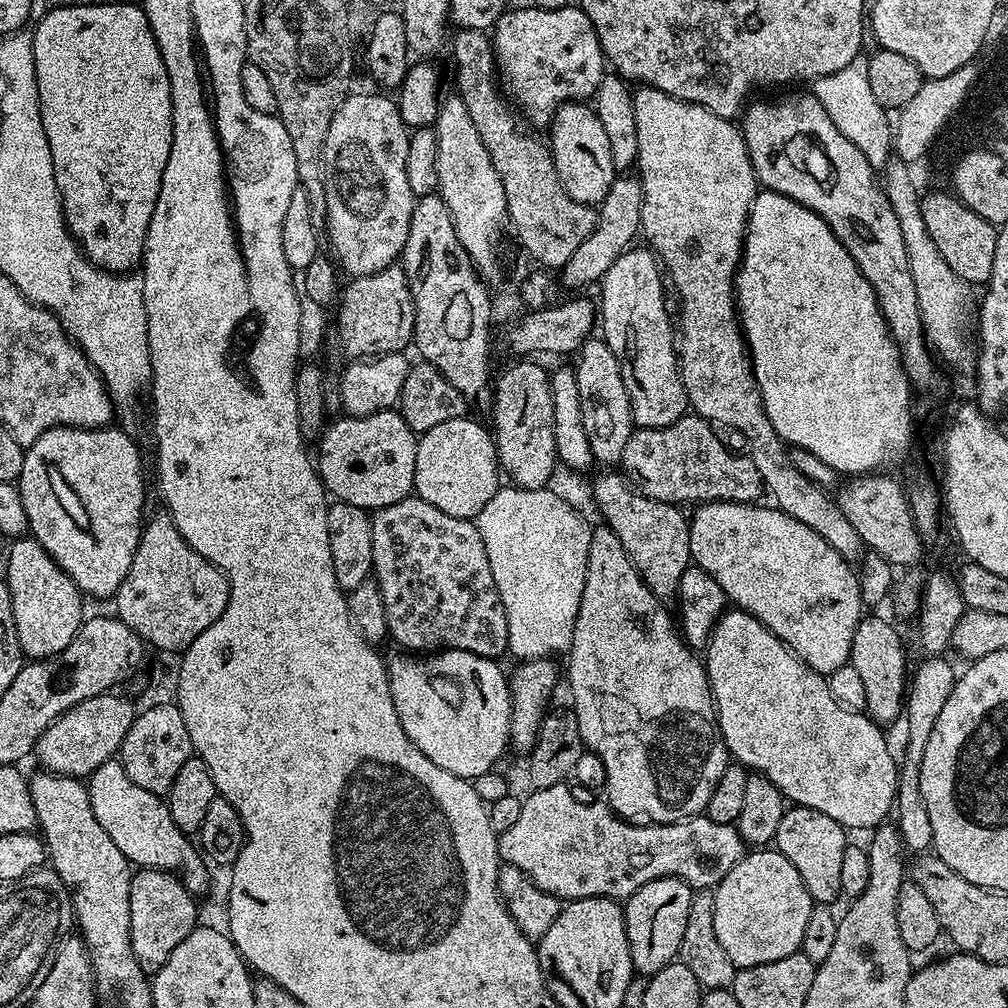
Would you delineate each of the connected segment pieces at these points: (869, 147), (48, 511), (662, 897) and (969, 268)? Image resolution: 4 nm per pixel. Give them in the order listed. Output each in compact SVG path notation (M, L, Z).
M859 56L850 65L834 74L824 75L811 83L812 94L822 102L823 109L830 115L838 130L866 155L874 168L885 167L891 155L892 128L888 120L889 113L871 93L869 64L865 57Z
M117 426L102 428L51 428L46 430L34 443L27 445L22 462L22 474L18 487L22 494L22 506L26 506L26 518L31 539L37 540L49 554L62 566L62 570L75 582L85 597L108 596L115 597L116 591L122 586L130 570L130 562L134 562L134 554L138 550L140 533L146 523L144 516L144 468L140 465L140 452L136 444Z
M676 876L646 882L629 900L623 901L626 938L630 942L632 967L641 977L647 978L662 970L679 957L682 934L686 931L686 918L690 914L693 888Z
M929 191L921 202L922 219L934 245L946 260L946 266L950 266L950 270L954 270L965 284L987 285L994 270L997 225L986 222L986 218L978 218L978 214L957 200L955 195L934 191Z

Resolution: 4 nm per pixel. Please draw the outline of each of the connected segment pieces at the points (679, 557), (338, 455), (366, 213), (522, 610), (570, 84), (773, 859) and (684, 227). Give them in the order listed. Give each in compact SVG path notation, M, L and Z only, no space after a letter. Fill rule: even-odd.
M619 471L601 472L604 473L592 484L592 496L604 515L603 523L614 530L622 546L626 546L626 554L634 562L644 585L661 598L675 597L680 590L682 574L692 563L689 521L677 505L644 495L629 484Z
M396 410L369 416L341 415L325 427L318 441L320 480L341 504L365 510L403 504L414 492L417 439L417 433Z
M356 90L347 96L342 106L338 106L334 122L330 122L330 134L326 134L326 240L336 251L339 267L343 271L345 268L352 278L378 274L378 270L388 268L401 259L417 201L410 190L410 181L406 179L410 129L402 118L399 103L388 97L391 95L376 92Z
M502 486L482 506L482 510L475 518L478 534L482 534L482 542L486 546L486 558L490 558L490 570L494 574L494 582L498 586L498 594L502 598L502 606L506 610L506 630L508 631L508 652L516 655L517 661L543 660L545 658L556 658L567 653L572 635L574 634L574 622L578 618L578 610L582 602L582 594L586 586L586 562L590 554L590 538L592 537L593 525L584 521L584 516L568 500L563 500L556 492L551 492L551 487L543 488L518 488L515 486Z
M535 6L516 8L513 12L505 10L491 29L490 39L496 52L499 79L525 121L547 125L563 104L595 97L606 75L600 39L579 6L558 10Z
M752 850L745 854L739 862L722 878L722 882L714 889L714 934L718 934L718 942L722 942L722 950L730 957L737 968L749 968L750 966L762 966L766 962L778 962L778 958L786 958L790 954L800 951L802 933L806 931L806 922L810 918L810 910L813 906L813 898L806 890L802 878L798 878L798 870L780 852L775 850Z
M647 86L637 87L633 91L632 101L634 102L634 123L638 126L638 154L636 155L635 167L637 169L640 168L640 172L638 171L638 179L644 191L640 232L642 236L648 239L645 240L647 247L656 253L663 271L670 281L671 287L673 284L676 287L677 294L680 295L680 316L678 312L678 359L680 362L680 376L684 380L684 389L688 395L691 411L695 415L701 416L702 419L711 422L713 425L719 426L721 429L733 428L744 439L744 444L748 447L745 448L746 454L754 462L754 466L758 470L758 474L764 483L767 495L769 497L772 495L771 503L775 507L782 509L786 514L790 514L790 518L798 518L798 522L804 523L805 526L810 526L810 530L814 530L814 534L822 534L822 538L826 538L826 542L830 542L830 546L834 546L834 550L838 550L838 554L842 554L844 560L849 562L859 561L865 555L866 549L862 538L858 534L858 530L854 530L854 526L850 526L849 519L846 518L846 514L842 514L842 510L836 505L835 499L829 493L827 496L806 473L800 472L799 466L792 461L791 454L793 455L793 453L790 451L789 445L785 444L784 439L776 433L774 426L770 422L770 418L764 413L764 403L760 397L760 387L756 384L756 369L752 367L752 357L748 350L748 341L744 339L744 330L740 326L740 317L736 311L736 270L740 267L740 261L744 255L744 234L748 231L748 215L750 214L752 203L758 191L756 171L754 170L752 159L748 153L748 147L744 141L743 131L733 121L714 114L709 108L704 108L701 104L688 104L685 100L674 98L670 94L666 94L657 88Z

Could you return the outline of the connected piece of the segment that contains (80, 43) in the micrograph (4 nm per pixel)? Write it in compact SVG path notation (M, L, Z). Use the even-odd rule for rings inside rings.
M64 4L61 8L49 7L44 15L35 21L36 28L31 29L32 45L34 46L34 74L38 74L38 102L42 110L42 126L46 126L46 142L50 142L50 158L54 162L54 178L60 191L60 205L64 211L64 220L68 223L68 230L72 237L79 244L81 252L88 257L92 263L97 264L108 272L117 274L128 274L133 271L132 268L141 263L144 258L144 243L146 234L150 226L150 218L154 214L154 206L158 202L158 190L162 186L162 174L166 174L166 162L170 162L170 150L172 149L172 95L170 94L170 78L166 74L166 62L162 62L162 54L156 45L154 34L150 30L150 22L146 18L143 7L136 4Z

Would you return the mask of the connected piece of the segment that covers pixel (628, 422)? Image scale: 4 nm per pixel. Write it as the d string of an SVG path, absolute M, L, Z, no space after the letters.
M589 338L578 353L580 364L575 365L578 378L578 394L582 406L582 426L590 438L592 459L600 466L619 465L622 450L634 431L632 407L626 386L622 382L618 358L600 338Z

